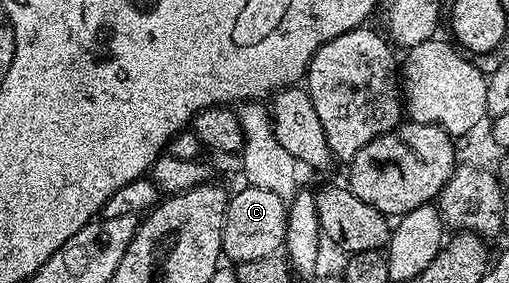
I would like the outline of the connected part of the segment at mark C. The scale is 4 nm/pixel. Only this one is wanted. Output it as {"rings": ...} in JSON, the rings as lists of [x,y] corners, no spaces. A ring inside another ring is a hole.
{"rings":[[[243,186],[236,196],[234,193],[227,201],[223,223],[223,256],[240,264],[276,255],[287,239],[288,211],[288,205],[272,191]]]}

